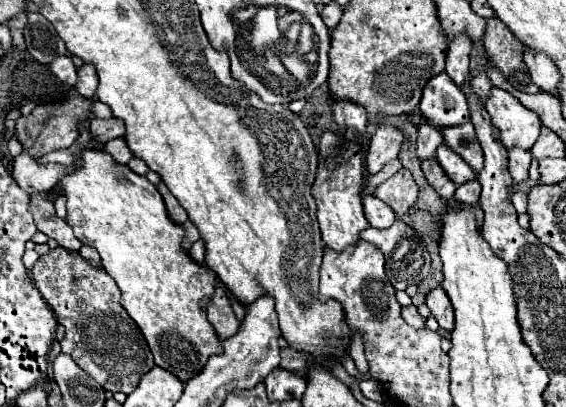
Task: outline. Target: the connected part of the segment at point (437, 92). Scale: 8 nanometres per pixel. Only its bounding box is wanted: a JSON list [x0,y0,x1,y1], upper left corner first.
[419,73,469,129]

